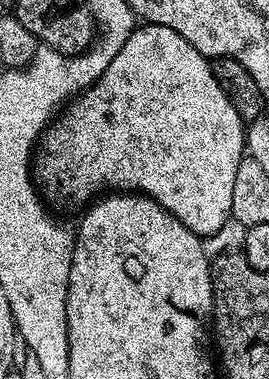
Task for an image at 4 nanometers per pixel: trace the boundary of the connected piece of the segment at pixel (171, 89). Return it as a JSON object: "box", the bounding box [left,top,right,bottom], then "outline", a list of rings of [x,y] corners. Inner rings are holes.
{"box":[31,25,246,239],"outline":[[[158,25],[133,29],[130,39],[122,43],[122,51],[114,55],[110,67],[106,67],[102,76],[89,89],[85,89],[79,97],[75,98],[67,106],[66,111],[61,112],[41,133],[31,166],[35,184],[49,202],[73,201],[74,204],[83,206],[97,195],[103,194],[105,190],[135,191],[144,194],[145,197],[155,199],[163,209],[170,211],[170,215],[174,215],[174,219],[178,219],[178,223],[186,223],[186,227],[190,227],[190,231],[194,231],[197,237],[205,239],[214,235],[231,218],[234,174],[238,172],[238,163],[244,156],[246,156],[246,122],[238,115],[234,103],[228,101],[226,91],[222,91],[218,79],[214,79],[211,60],[202,56],[194,47],[190,47],[190,43],[186,43],[186,39],[178,35],[178,31],[170,31],[168,27]]]}

